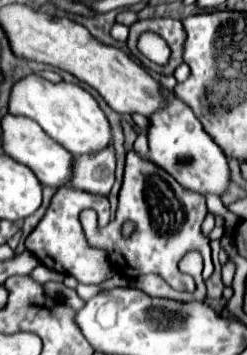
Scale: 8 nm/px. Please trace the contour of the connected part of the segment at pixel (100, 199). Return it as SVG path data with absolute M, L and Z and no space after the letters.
M70 186L58 188L50 200L50 206L38 226L26 238L26 250L30 250L46 268L56 270L60 274L74 276L80 284L100 284L114 274L114 268L104 250L92 248L86 242L80 224L80 212L92 208L98 214L98 226L106 226L110 222L110 202L106 196L90 194L84 190L74 190Z

